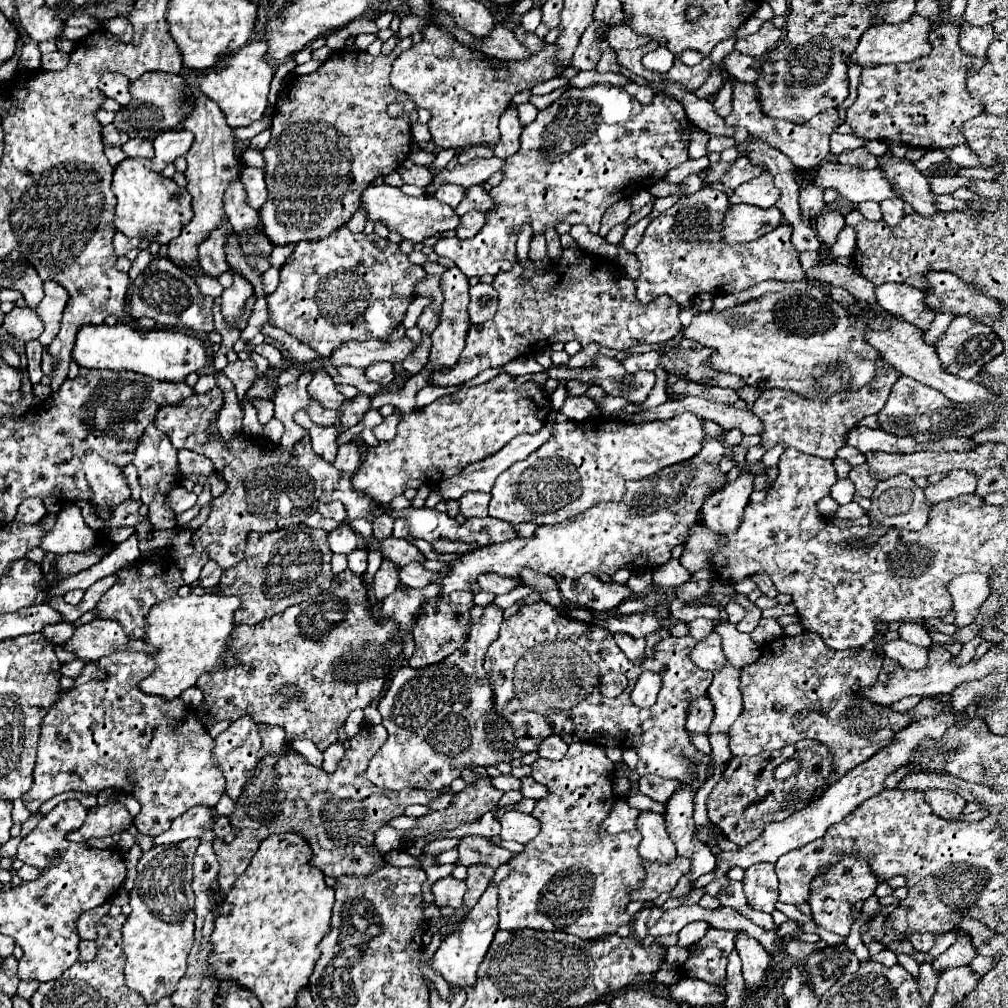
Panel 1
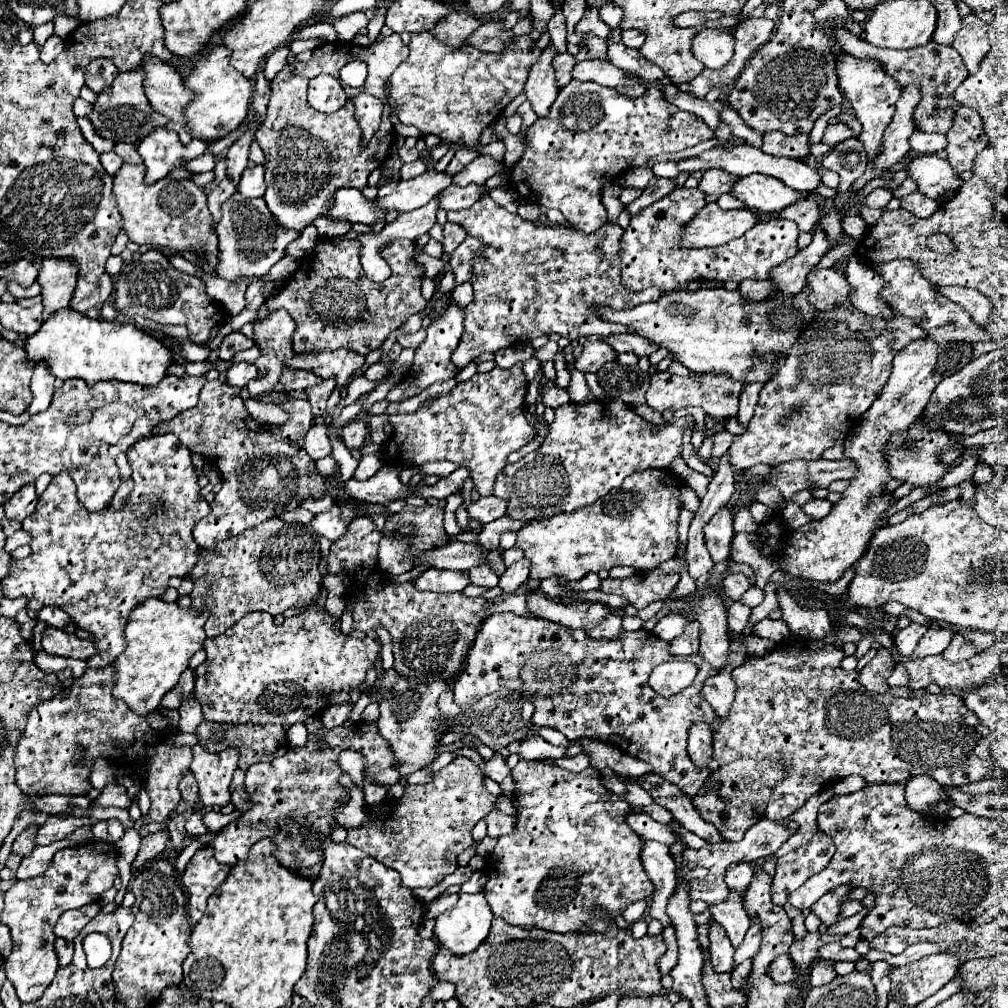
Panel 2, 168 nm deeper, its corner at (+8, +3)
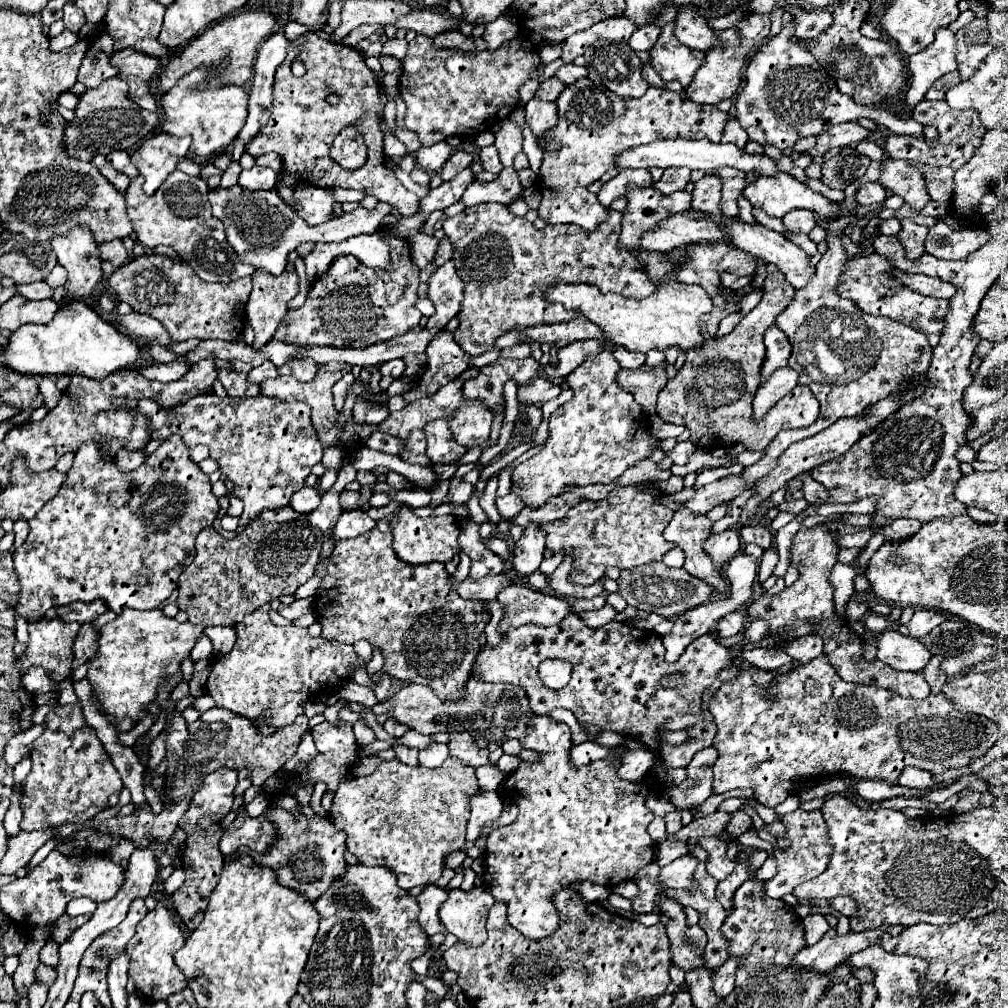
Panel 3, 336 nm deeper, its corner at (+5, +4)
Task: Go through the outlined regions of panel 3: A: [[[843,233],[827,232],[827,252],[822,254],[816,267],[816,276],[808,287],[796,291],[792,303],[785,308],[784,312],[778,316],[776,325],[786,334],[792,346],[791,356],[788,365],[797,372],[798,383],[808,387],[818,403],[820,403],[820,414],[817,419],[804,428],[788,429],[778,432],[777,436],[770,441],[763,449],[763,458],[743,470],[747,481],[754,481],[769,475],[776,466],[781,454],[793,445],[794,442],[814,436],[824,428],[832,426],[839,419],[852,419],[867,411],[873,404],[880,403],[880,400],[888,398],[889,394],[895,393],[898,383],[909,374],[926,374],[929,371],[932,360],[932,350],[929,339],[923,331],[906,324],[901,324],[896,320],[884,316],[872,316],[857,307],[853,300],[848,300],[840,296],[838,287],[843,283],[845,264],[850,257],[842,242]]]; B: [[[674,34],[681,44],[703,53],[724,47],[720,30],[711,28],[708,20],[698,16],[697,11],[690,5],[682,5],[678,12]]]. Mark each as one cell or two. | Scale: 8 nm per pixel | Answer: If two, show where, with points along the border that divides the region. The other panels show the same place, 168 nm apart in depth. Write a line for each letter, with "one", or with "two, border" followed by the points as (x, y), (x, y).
A: one
B: one

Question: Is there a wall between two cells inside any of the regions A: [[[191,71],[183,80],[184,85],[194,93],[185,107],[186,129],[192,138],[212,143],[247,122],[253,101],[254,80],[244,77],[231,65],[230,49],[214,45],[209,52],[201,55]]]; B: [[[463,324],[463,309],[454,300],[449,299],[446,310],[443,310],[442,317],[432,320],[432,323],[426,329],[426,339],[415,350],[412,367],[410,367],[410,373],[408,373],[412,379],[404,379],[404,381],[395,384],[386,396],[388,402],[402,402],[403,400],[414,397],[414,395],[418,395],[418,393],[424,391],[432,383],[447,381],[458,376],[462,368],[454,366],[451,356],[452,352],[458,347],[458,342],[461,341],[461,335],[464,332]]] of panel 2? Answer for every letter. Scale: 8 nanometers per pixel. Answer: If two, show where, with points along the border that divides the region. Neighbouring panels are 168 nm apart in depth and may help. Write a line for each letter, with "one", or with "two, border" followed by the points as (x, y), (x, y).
A: one
B: one

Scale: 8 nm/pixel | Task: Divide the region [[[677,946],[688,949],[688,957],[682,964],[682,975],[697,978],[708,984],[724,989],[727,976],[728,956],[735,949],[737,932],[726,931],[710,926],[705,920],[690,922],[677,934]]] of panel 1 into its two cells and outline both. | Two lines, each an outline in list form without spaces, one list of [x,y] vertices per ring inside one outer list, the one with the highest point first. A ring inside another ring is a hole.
[[[703,921],[690,922],[677,934],[678,942],[677,946],[689,949],[692,945],[695,945],[708,930],[710,924]]]
[[[715,926],[709,927],[710,928],[706,930],[706,934],[704,934],[695,945],[692,945],[688,949],[688,957],[684,960],[681,971],[682,975],[686,975],[686,977],[697,978],[703,980],[703,982],[724,989],[727,976],[728,956],[735,949],[737,932],[726,931],[716,928]]]

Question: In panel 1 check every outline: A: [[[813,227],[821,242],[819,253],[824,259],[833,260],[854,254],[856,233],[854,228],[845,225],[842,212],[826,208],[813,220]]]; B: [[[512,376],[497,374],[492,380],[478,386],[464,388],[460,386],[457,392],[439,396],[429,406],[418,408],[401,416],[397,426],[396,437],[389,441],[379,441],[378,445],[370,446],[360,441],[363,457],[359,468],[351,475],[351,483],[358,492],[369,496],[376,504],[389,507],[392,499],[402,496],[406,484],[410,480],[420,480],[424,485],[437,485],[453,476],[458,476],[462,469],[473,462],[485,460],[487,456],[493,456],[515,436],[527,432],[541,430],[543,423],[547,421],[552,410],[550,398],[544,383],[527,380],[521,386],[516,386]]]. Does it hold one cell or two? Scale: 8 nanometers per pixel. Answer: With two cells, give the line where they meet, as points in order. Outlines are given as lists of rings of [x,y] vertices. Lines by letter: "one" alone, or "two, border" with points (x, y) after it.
A: two, border (844, 224), (836, 238), (827, 247), (828, 257)
B: one

